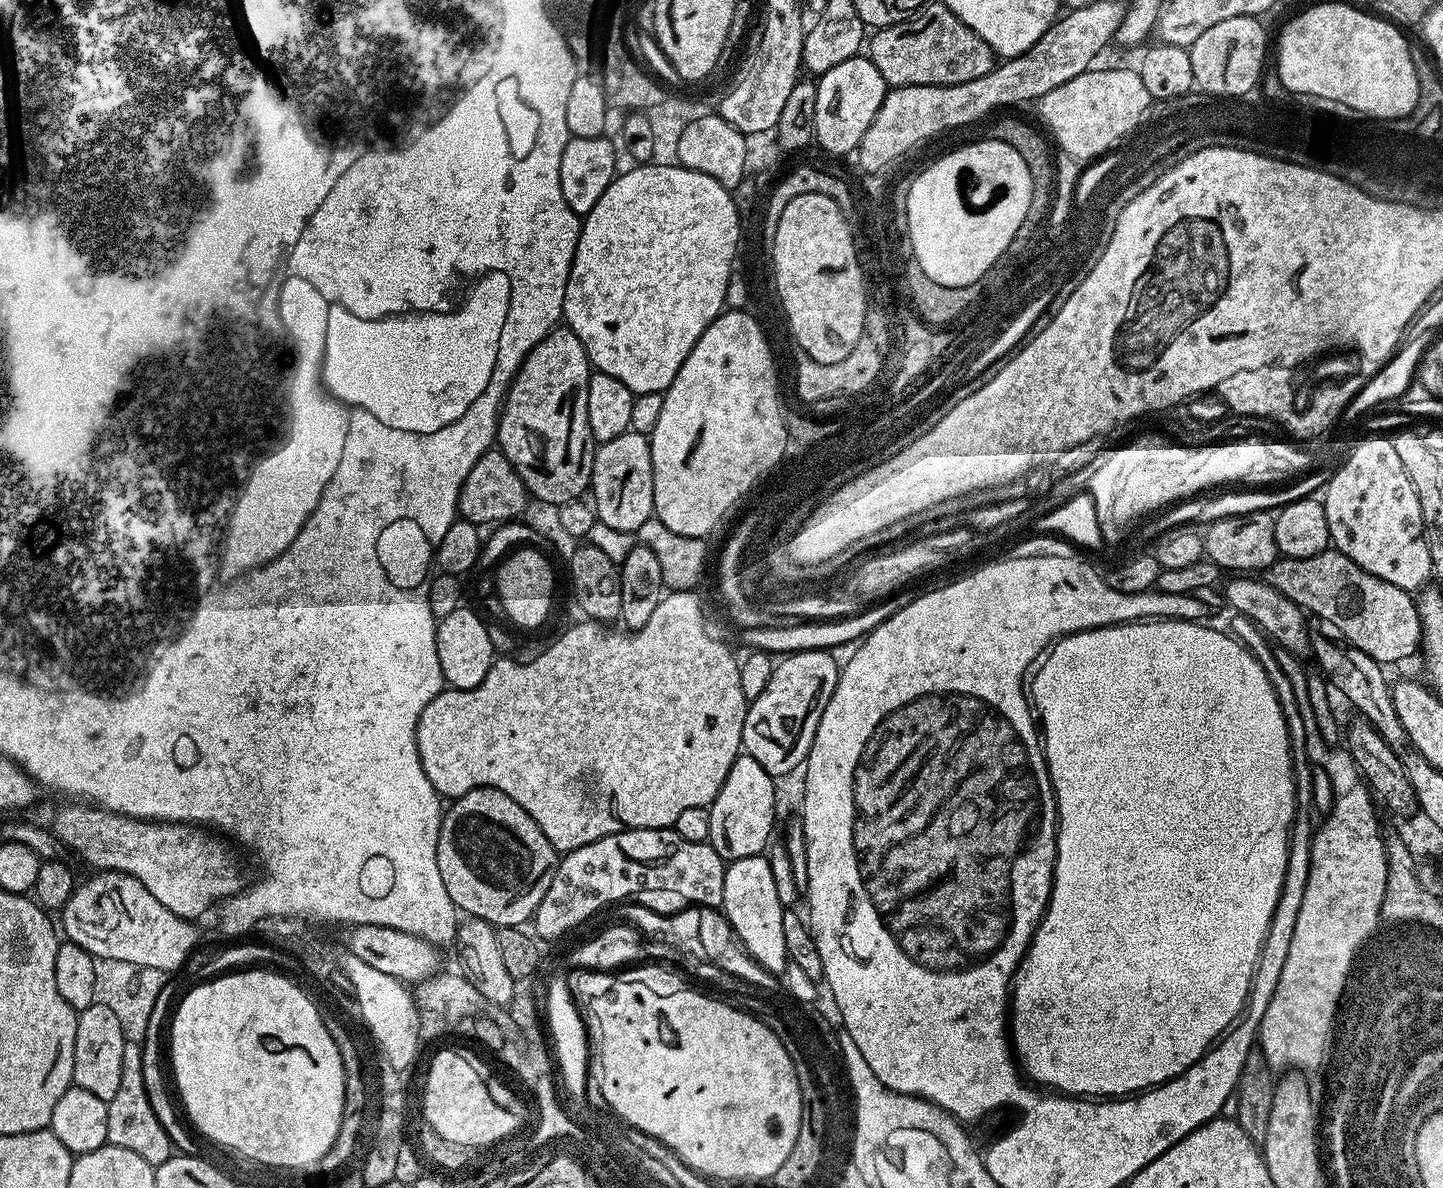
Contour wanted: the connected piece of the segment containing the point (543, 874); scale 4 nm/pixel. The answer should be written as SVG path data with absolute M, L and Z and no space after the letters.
M473 788L465 796L459 797L452 809L443 813L438 834L438 871L442 873L442 886L446 886L446 894L456 903L461 913L477 920L501 928L519 928L527 925L535 917L538 902L546 898L546 890L550 890L550 882L556 873L558 853L556 847L549 842L546 834L506 794L497 788Z

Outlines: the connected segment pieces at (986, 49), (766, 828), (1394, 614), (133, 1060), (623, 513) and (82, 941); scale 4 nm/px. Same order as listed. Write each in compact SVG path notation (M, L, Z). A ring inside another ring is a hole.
M931 4L901 24L875 29L867 41L868 59L892 88L907 84L961 84L982 78L982 74L990 74L994 67L992 47L978 38L978 34L974 34L974 30L963 24L945 4Z
M746 754L737 756L734 766L730 766L722 790L708 808L710 834L707 843L725 862L761 855L769 847L772 823L776 820L776 788L772 784L775 784L773 776Z
M1331 546L1310 558L1290 558L1289 556L1278 558L1269 568L1264 569L1262 578L1270 586L1274 586L1274 590L1278 590L1280 594L1286 594L1290 602L1303 608L1309 617L1325 619L1332 625L1338 626L1349 643L1358 650L1362 650L1363 654L1368 654L1380 665L1389 666L1389 664L1398 663L1399 660L1408 660L1415 652L1417 655L1421 647L1422 622L1413 593L1394 586L1394 582L1386 582L1362 570L1358 562L1346 558L1346 554L1336 551Z
M125 1043L122 1050L122 1078L114 1098L107 1101L108 1117L106 1118L106 1134L108 1143L122 1150L130 1150L138 1154L138 1158L146 1158L153 1166L169 1160L174 1154L172 1140L154 1114L154 1108L147 1097L146 1081L143 1078L143 1050L139 1044Z
M631 430L623 432L618 438L599 445L592 453L592 483L590 500L596 510L599 523L610 526L619 532L639 533L647 520L654 516L654 470L652 469L652 445L649 437Z
M99 871L93 873L87 882L77 883L71 897L61 908L60 915L63 935L71 943L82 946L95 958L126 961L139 968L162 970L165 974L176 971L187 960L198 942L197 925L163 906L138 879L116 871Z

